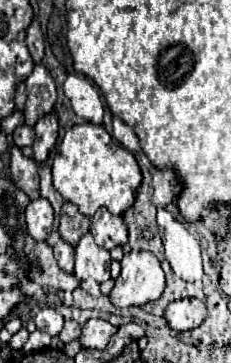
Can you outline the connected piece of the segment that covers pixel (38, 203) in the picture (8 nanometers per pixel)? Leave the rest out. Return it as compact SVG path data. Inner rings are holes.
M46 198L32 200L26 206L26 226L28 234L36 240L46 240L54 222L54 210Z

